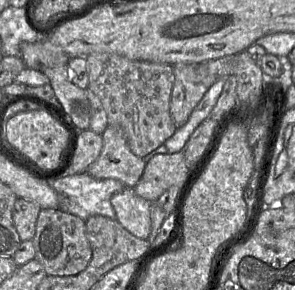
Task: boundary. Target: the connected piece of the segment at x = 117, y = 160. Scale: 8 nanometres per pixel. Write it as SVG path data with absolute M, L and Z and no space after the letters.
M108 125L102 137L102 151L87 173L96 179L114 179L134 188L147 162L132 153L119 128Z

